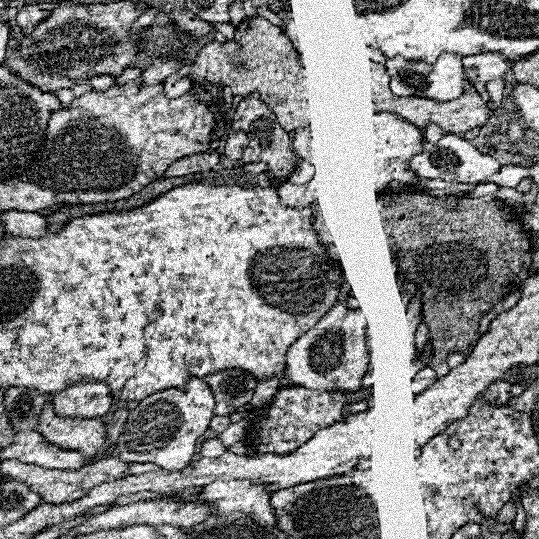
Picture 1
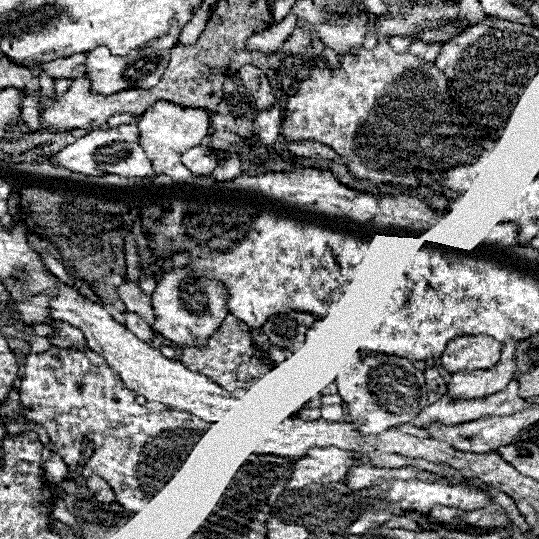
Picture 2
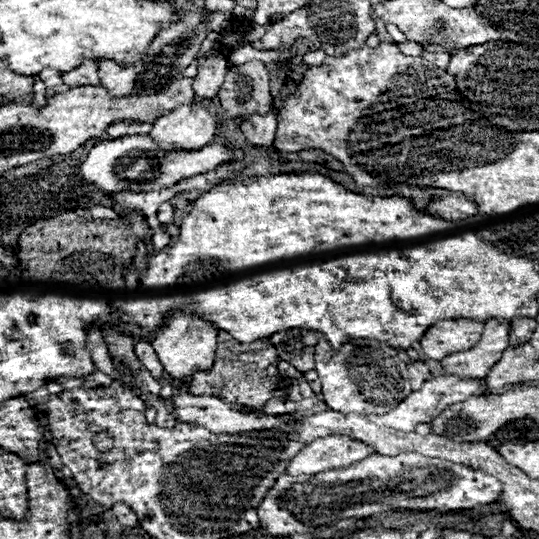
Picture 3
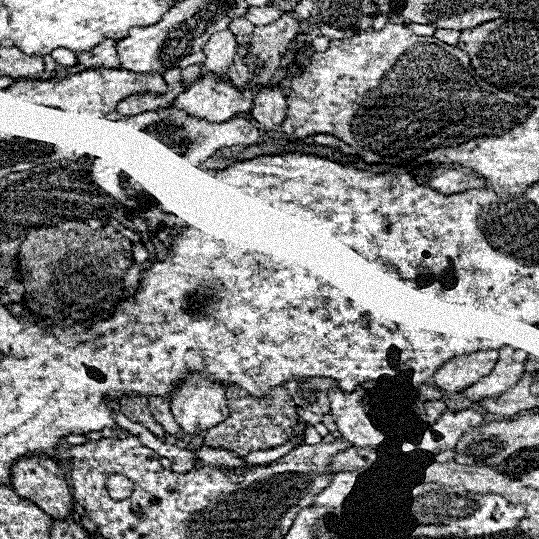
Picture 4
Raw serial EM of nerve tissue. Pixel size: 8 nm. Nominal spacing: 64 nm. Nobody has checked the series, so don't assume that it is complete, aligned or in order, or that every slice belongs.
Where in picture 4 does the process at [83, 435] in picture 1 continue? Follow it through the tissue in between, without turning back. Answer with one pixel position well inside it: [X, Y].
[511, 366]

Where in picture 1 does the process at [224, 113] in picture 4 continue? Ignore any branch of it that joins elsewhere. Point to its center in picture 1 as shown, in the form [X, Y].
[391, 143]

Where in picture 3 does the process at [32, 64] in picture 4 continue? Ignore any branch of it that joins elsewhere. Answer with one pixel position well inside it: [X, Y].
[2, 84]

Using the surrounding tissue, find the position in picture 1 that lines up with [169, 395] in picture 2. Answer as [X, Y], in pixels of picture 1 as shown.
[351, 453]

